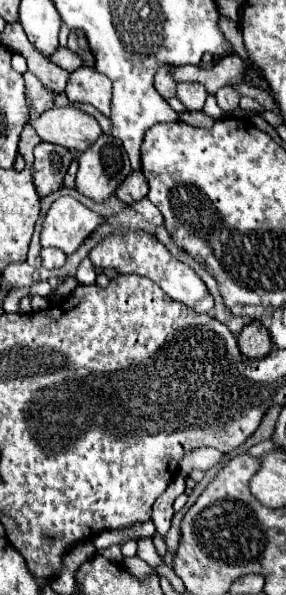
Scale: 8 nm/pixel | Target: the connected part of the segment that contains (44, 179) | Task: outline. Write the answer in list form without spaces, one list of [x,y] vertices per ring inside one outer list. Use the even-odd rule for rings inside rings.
[[[40,142],[34,148],[34,158],[34,186],[40,196],[48,196],[62,186],[62,178],[70,162],[76,158],[76,152],[52,143]]]

